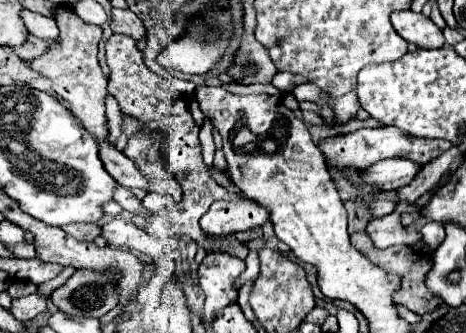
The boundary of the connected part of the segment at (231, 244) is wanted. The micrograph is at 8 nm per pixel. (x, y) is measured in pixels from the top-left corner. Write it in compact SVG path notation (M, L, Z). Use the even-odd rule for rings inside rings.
M113 34L107 40L105 62L109 66L109 94L113 94L121 106L121 110L129 116L139 118L147 128L159 128L167 136L167 162L179 184L183 186L183 204L177 204L169 212L171 230L175 234L191 236L201 248L207 252L225 252L237 256L241 260L247 258L249 250L243 242L239 242L233 234L225 238L207 238L199 226L199 218L209 210L209 206L217 200L229 200L229 192L215 182L209 168L203 162L203 148L199 142L199 128L193 124L191 112L187 108L187 100L179 94L167 78L153 74L143 64L143 52L137 48L137 42L129 40L129 36Z

